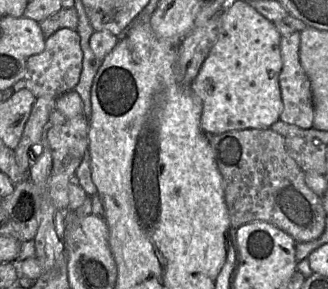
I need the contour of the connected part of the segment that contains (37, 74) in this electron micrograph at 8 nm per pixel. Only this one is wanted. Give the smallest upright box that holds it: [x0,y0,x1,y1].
[23,28,83,98]

